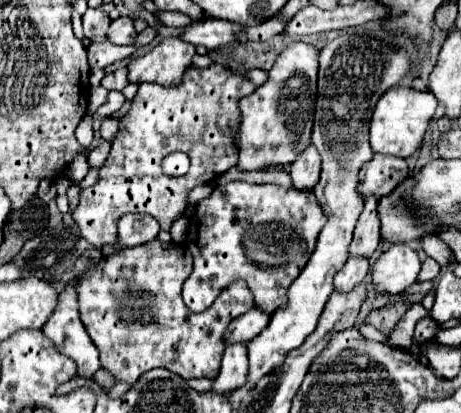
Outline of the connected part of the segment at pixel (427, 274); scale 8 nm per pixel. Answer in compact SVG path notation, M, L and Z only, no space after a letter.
M427 258L425 262L423 262L423 268L421 268L421 274L419 274L419 282L423 282L423 280L433 280L437 274L441 272L441 268L439 268L439 264L435 262L435 260L431 260L431 258Z

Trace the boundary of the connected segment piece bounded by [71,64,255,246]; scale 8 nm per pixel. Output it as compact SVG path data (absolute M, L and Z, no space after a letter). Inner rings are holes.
M211 64L209 68L191 66L185 72L183 82L179 86L159 86L149 82L139 84L139 92L133 98L131 110L121 118L119 132L115 134L111 152L99 172L97 184L81 190L79 206L71 214L81 230L81 236L93 246L113 244L118 235L117 220L127 212L151 214L155 216L155 220L163 230L169 230L171 222L185 210L187 190L199 184L209 184L211 180L215 180L217 176L221 176L223 172L227 172L237 164L239 148L237 148L235 136L239 132L239 120L241 120L241 110L237 102L239 98L251 94L253 90L255 90L255 84L247 82L241 74L233 74L225 70L221 64ZM175 150L181 150L191 158L189 172L179 178L173 178L161 172L161 160Z

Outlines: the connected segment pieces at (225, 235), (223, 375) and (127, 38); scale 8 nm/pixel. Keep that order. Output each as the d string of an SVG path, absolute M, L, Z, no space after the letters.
M233 180L229 184L219 184L211 192L209 198L201 200L195 206L195 212L187 230L187 248L191 246L193 254L193 272L183 284L183 300L185 304L199 312L213 304L215 296L219 296L221 288L225 288L231 280L245 280L253 292L255 306L275 312L285 304L289 284L301 274L305 268L311 248L315 246L315 236L327 218L323 216L315 194L311 190L287 190L277 184L249 184L241 180Z
M229 344L223 352L221 370L215 378L213 390L227 394L229 390L241 388L247 376L247 344Z
M119 16L117 20L113 20L107 36L109 36L109 42L113 42L113 44L133 44L133 40L137 36L137 30L133 26L133 18Z

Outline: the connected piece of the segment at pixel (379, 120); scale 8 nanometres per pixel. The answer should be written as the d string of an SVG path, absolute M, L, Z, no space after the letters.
M393 86L389 88L377 102L373 118L371 118L371 128L369 128L369 142L371 148L379 154L393 154L399 158L411 156L423 140L423 134L427 130L427 122L435 114L437 100L431 92L419 92L409 86Z

